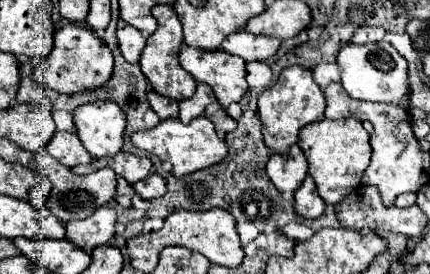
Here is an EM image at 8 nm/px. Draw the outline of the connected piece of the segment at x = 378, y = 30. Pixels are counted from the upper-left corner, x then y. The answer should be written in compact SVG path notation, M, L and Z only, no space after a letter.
M363 25L355 31L353 39L355 43L369 43L369 41L381 41L385 35L385 29L383 27L371 27L371 25Z

